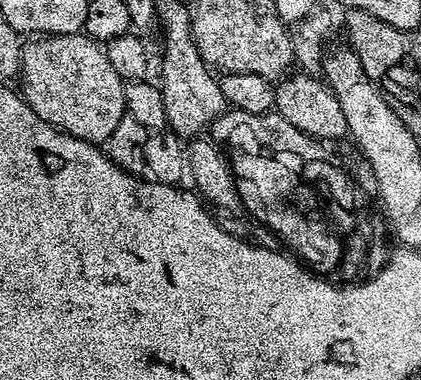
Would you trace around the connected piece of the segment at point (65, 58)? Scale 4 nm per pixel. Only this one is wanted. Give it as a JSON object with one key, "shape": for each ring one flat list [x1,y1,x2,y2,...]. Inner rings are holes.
{"shape":[[85,32,68,35,35,36,27,40,22,47,21,96,25,97,28,107,48,123,57,125,68,135,76,139,106,143,120,119,127,114,125,105,125,84,120,75,108,63,105,48,99,42,86,36]]}

